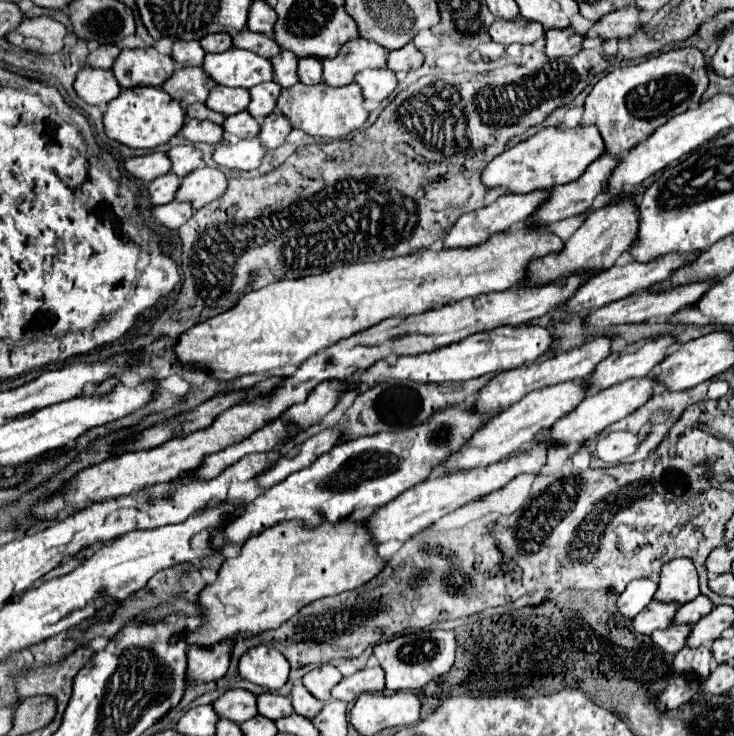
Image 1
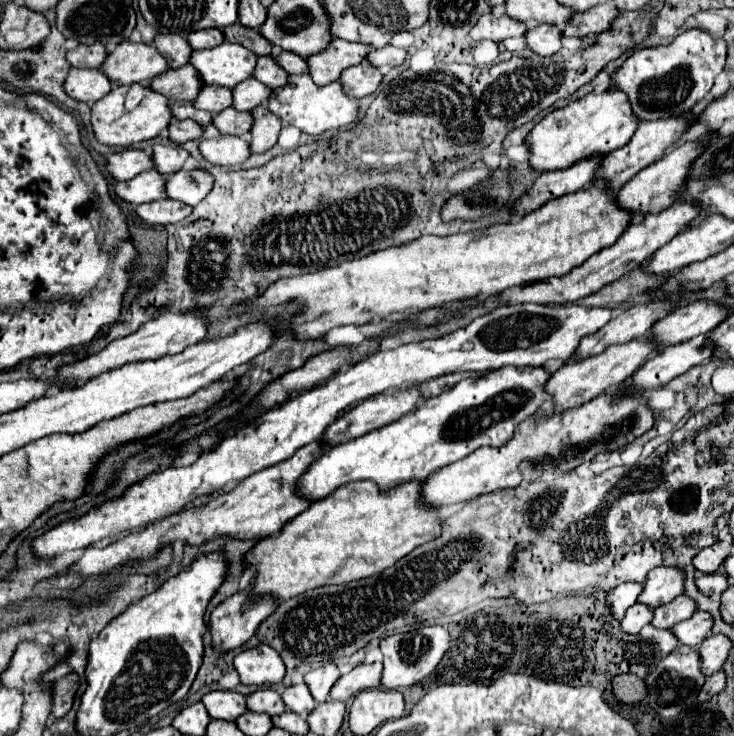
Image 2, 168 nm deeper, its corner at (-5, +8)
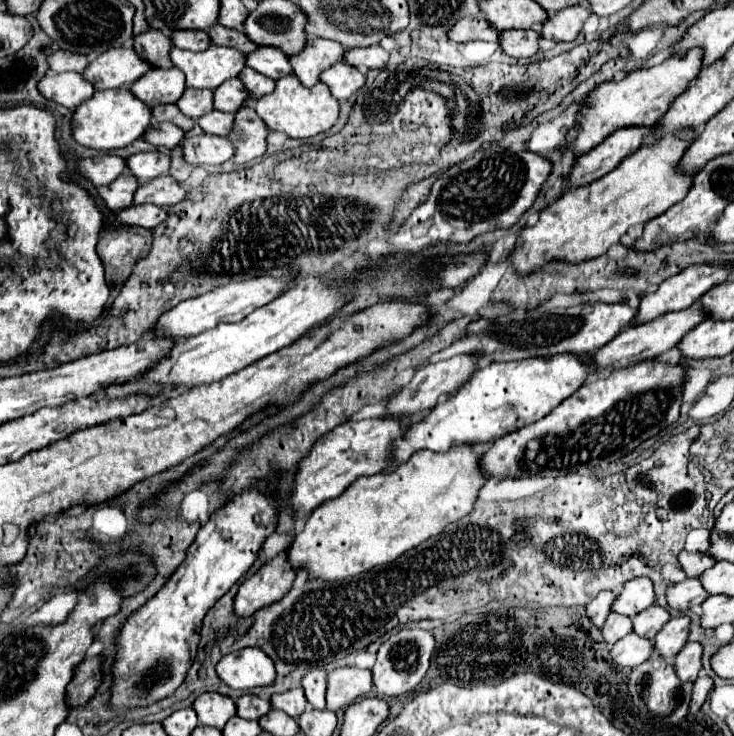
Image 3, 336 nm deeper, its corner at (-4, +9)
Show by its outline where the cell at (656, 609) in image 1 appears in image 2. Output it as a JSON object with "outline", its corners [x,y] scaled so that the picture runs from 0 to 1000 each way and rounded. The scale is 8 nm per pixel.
{"outline":[[[864,821],[853,829],[853,837],[847,840],[845,853],[853,861],[869,861],[875,851],[886,848],[886,842],[888,842],[888,829],[880,826],[877,821]]]}

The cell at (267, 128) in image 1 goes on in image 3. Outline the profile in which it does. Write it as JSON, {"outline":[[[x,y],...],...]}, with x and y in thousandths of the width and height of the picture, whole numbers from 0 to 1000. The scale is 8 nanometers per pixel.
{"outline":[[[339,143],[328,145],[328,151],[320,154],[320,170],[312,181],[312,192],[320,197],[317,219],[331,224],[356,216],[364,202],[364,183],[366,173],[350,159],[350,151]]]}

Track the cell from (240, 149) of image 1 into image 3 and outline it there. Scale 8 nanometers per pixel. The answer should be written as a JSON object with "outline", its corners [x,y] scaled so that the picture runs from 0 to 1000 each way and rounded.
{"outline":[[[285,181],[252,189],[247,200],[252,208],[252,219],[260,224],[301,224],[320,211],[317,194],[312,194],[309,186]]]}

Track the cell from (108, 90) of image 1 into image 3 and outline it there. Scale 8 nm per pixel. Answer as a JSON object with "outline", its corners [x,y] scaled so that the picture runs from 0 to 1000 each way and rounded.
{"outline":[[[67,99],[56,107],[56,126],[86,145],[102,148],[127,132],[129,118],[110,99]]]}

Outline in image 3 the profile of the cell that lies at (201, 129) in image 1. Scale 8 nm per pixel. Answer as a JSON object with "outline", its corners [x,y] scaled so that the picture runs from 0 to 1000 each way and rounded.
{"outline":[[[208,164],[198,181],[198,189],[203,194],[208,194],[211,200],[228,200],[228,202],[241,200],[249,186],[252,186],[252,178],[247,173],[236,167],[214,167],[214,164]]]}

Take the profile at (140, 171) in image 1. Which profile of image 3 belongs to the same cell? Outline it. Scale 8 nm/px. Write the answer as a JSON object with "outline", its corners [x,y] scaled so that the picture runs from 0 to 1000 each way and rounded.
{"outline":[[[151,208],[127,213],[127,216],[110,216],[108,227],[110,227],[110,235],[119,243],[124,243],[132,254],[154,249],[159,243],[159,238],[173,235],[170,216],[162,211],[151,211]]]}

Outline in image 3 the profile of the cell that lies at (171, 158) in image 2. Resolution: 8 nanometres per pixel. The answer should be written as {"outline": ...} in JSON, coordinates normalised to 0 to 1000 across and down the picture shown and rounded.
{"outline":[[[198,205],[178,211],[173,216],[176,235],[189,243],[189,249],[200,249],[217,238],[230,235],[233,227],[233,213],[225,205]]]}

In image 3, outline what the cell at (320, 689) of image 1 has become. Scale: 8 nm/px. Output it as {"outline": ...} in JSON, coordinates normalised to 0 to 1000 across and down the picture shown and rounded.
{"outline":[[[426,909],[413,920],[413,936],[418,952],[426,958],[426,963],[443,961],[443,939],[446,939],[446,912]]]}

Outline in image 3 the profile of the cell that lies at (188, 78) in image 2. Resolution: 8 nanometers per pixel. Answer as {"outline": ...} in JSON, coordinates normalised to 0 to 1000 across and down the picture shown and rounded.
{"outline":[[[203,94],[181,118],[181,129],[187,129],[203,145],[219,140],[241,140],[252,124],[252,102],[241,94]]]}

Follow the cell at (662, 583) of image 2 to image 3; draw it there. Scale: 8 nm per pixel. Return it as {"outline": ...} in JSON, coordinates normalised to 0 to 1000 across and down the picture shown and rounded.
{"outline":[[[868,784],[851,792],[849,803],[841,811],[841,819],[835,819],[835,830],[865,838],[871,830],[887,825],[890,817],[892,817],[890,789],[881,784]]]}

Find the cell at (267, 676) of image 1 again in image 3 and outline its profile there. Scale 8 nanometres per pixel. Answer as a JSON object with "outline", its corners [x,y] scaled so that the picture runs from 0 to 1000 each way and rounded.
{"outline":[[[334,879],[296,901],[296,917],[317,936],[342,936],[375,925],[375,901],[353,879]]]}

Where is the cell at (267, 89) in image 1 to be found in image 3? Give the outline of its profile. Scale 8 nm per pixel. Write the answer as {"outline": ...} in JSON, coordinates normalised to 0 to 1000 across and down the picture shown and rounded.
{"outline":[[[312,107],[312,113],[301,113],[301,118],[293,121],[293,148],[307,151],[307,154],[323,154],[331,140],[339,135],[337,118],[328,113],[328,107]]]}

